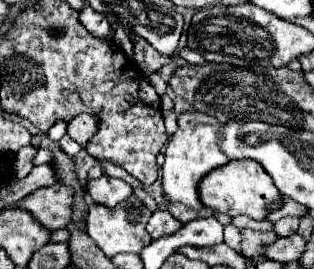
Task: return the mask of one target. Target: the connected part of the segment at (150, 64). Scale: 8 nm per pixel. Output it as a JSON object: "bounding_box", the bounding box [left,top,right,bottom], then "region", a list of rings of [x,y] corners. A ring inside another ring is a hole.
{"bounding_box":[133,35,188,75],"region":[[[133,35],[133,39],[135,39],[135,43],[133,43],[133,49],[135,49],[133,61],[137,63],[137,67],[139,67],[139,71],[141,71],[143,75],[151,75],[151,73],[155,73],[155,71],[159,71],[161,67],[165,67],[165,65],[171,63],[171,61],[176,61],[178,67],[188,64],[187,61],[180,56],[176,55],[171,59],[171,57],[157,53],[145,39],[141,39],[141,37],[137,37],[137,35]]]}

